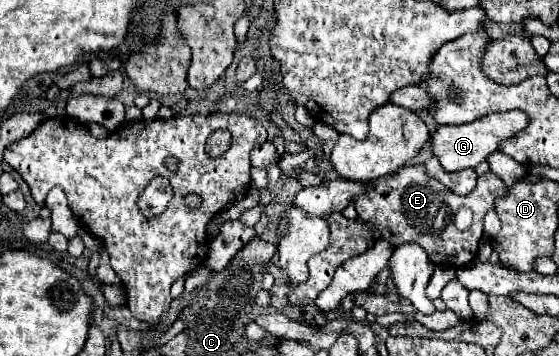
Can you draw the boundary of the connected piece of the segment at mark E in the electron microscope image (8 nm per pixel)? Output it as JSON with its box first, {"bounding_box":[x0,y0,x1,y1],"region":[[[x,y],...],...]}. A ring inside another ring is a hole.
{"bounding_box":[354,164,508,268],"region":[[[414,164],[404,166],[400,172],[388,178],[366,182],[366,192],[356,196],[354,204],[360,220],[374,224],[380,230],[380,236],[394,248],[402,242],[416,242],[428,252],[428,258],[434,264],[460,268],[476,260],[484,216],[490,208],[494,208],[496,198],[504,194],[508,194],[508,186],[494,172],[482,174],[478,178],[478,186],[468,196],[458,196],[438,180],[430,178],[422,164]],[[462,206],[470,208],[474,214],[472,226],[464,232],[454,226],[454,216]]]}

